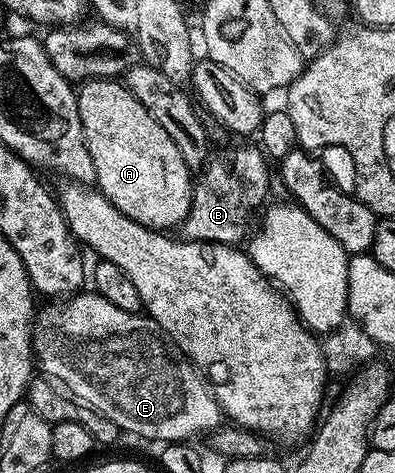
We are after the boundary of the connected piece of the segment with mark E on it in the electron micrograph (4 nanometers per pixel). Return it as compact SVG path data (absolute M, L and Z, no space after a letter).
M80 292L66 300L55 300L52 301L50 304L47 304L47 307L40 309L38 311L37 317L34 319L33 322L33 358L34 361L37 363L38 369L39 366L44 375L46 377L54 380L70 397L80 401L83 403L84 406L88 406L89 408L93 408L96 410L98 414L101 416L105 416L109 420L113 420L113 424L117 424L120 428L120 431L126 432L127 430L131 434L136 434L139 438L152 438L153 441L159 442L158 444L183 444L186 443L188 440L195 440L191 438L195 438L198 436L198 434L203 434L203 436L210 435L212 430L218 430L221 423L224 421L225 415L222 410L219 408L219 401L216 400L215 395L212 394L210 385L205 381L202 374L199 373L198 370L195 369L194 366L191 365L190 362L186 360L178 360L179 362L174 362L173 359L170 358L169 355L167 355L167 350L165 347L163 347L164 339L161 337L161 331L159 329L159 326L151 321L150 318L144 316L142 313L134 314L133 312L125 312L121 308L117 308L117 304L109 304L109 300L105 300L105 296L101 296L100 294L94 293L94 292Z

